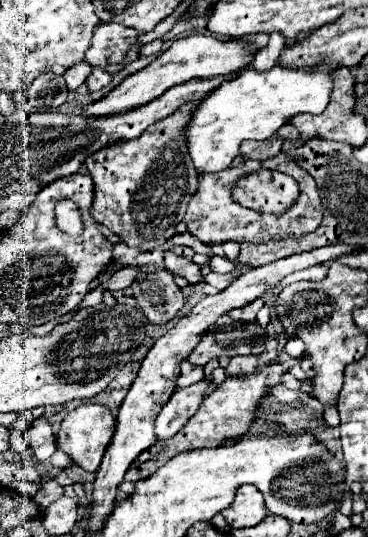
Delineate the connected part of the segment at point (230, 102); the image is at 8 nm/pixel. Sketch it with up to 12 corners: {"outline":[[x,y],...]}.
{"outline":[[246,68],[198,104],[194,166],[222,172],[244,140],[322,114],[332,68]]}

